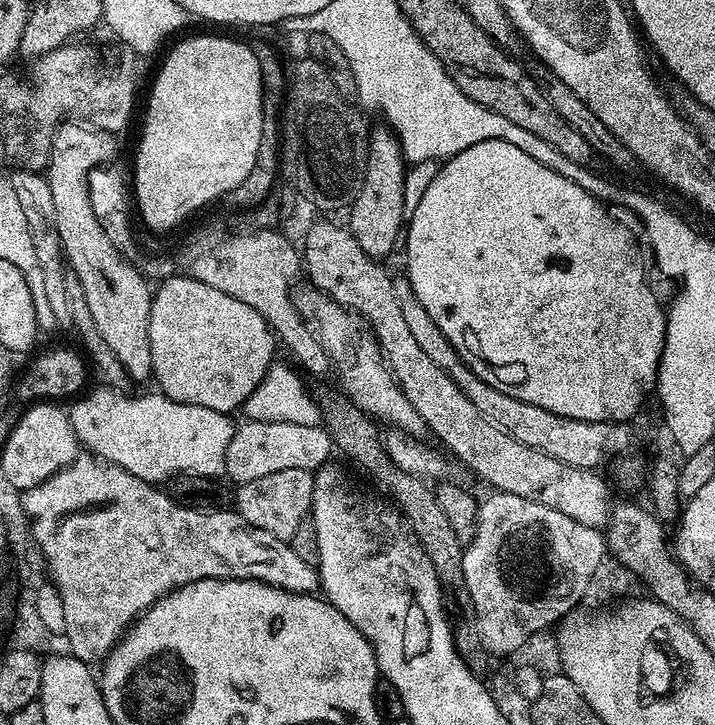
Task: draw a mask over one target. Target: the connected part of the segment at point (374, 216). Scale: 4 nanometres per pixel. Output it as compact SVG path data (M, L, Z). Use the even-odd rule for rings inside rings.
M380 126L377 132L375 129L368 138L364 181L360 192L356 195L356 201L350 205L350 213L352 212L350 231L365 254L379 262L390 255L395 239L406 224L406 213L403 210L405 171L404 152L392 129L387 126Z

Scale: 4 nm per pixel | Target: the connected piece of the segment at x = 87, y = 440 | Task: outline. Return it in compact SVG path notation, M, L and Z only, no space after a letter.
M101 387L94 389L92 393L89 391L81 395L75 401L77 404L67 409L77 441L81 445L96 444L94 452L99 459L110 464L117 464L119 468L125 468L130 474L145 480L147 484L157 486L163 485L163 480L168 480L179 472L211 478L224 476L226 446L230 446L230 438L234 438L237 430L237 425L232 424L233 417L229 413L174 402L169 396L163 394L130 396L131 394L117 391L113 387Z

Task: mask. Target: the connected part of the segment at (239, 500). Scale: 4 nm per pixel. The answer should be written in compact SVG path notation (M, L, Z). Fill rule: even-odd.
M278 470L278 474L265 474L254 482L239 485L234 492L234 508L246 522L267 530L274 538L291 541L294 530L312 511L312 495L316 485L313 473L306 470Z

